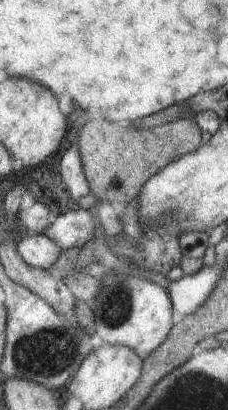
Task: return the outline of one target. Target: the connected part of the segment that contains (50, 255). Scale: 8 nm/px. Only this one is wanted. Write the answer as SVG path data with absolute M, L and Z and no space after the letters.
M40 233L22 237L16 249L25 264L38 269L49 268L62 252L55 242Z

